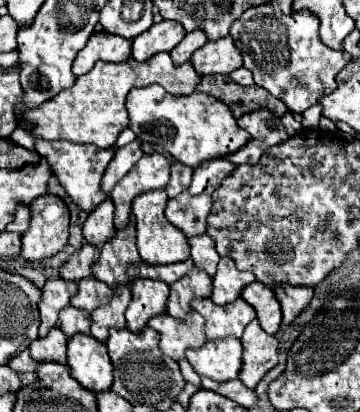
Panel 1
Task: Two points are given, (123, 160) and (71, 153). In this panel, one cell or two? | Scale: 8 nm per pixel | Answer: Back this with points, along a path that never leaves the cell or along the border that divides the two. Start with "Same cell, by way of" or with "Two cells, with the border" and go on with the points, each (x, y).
Two cells, with the border (108, 196), (101, 189), (101, 181), (108, 164), (114, 158), (115, 149)

